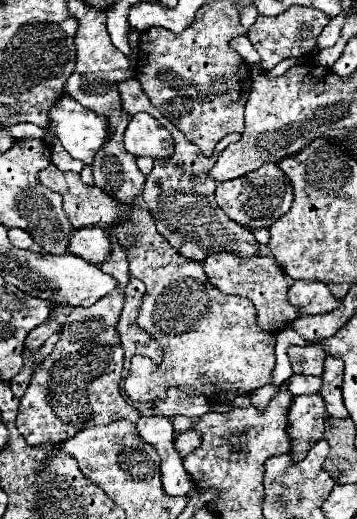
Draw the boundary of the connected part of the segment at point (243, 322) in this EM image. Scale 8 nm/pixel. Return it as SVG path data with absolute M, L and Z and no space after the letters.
M49 165L39 173L39 181L45 187L51 187L63 197L63 211L67 213L73 227L87 227L87 225L101 225L109 227L117 221L125 221L125 225L119 229L117 239L127 249L129 257L129 275L137 277L145 283L147 291L139 309L139 329L147 331L161 347L163 361L156 365L147 357L135 355L131 360L130 373L125 380L125 393L132 401L153 401L163 399L167 387L179 387L187 395L205 395L213 405L229 403L239 395L247 395L271 381L271 371L275 367L275 335L267 331L259 331L255 327L255 307L249 299L243 297L227 297L219 289L215 289L205 273L203 265L195 263L193 259L183 259L171 245L167 245L167 239L159 235L155 229L155 221L151 213L139 205L123 207L115 203L109 195L105 195L95 185L83 185L79 173L63 173L55 165Z

